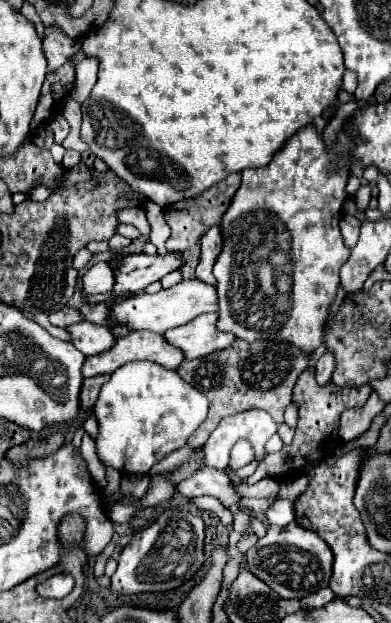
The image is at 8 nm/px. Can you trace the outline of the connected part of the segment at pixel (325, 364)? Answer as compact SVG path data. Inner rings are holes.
M327 351L315 365L315 381L323 387L331 381L331 373L333 373L333 367L335 367L335 361L333 361L333 355Z

